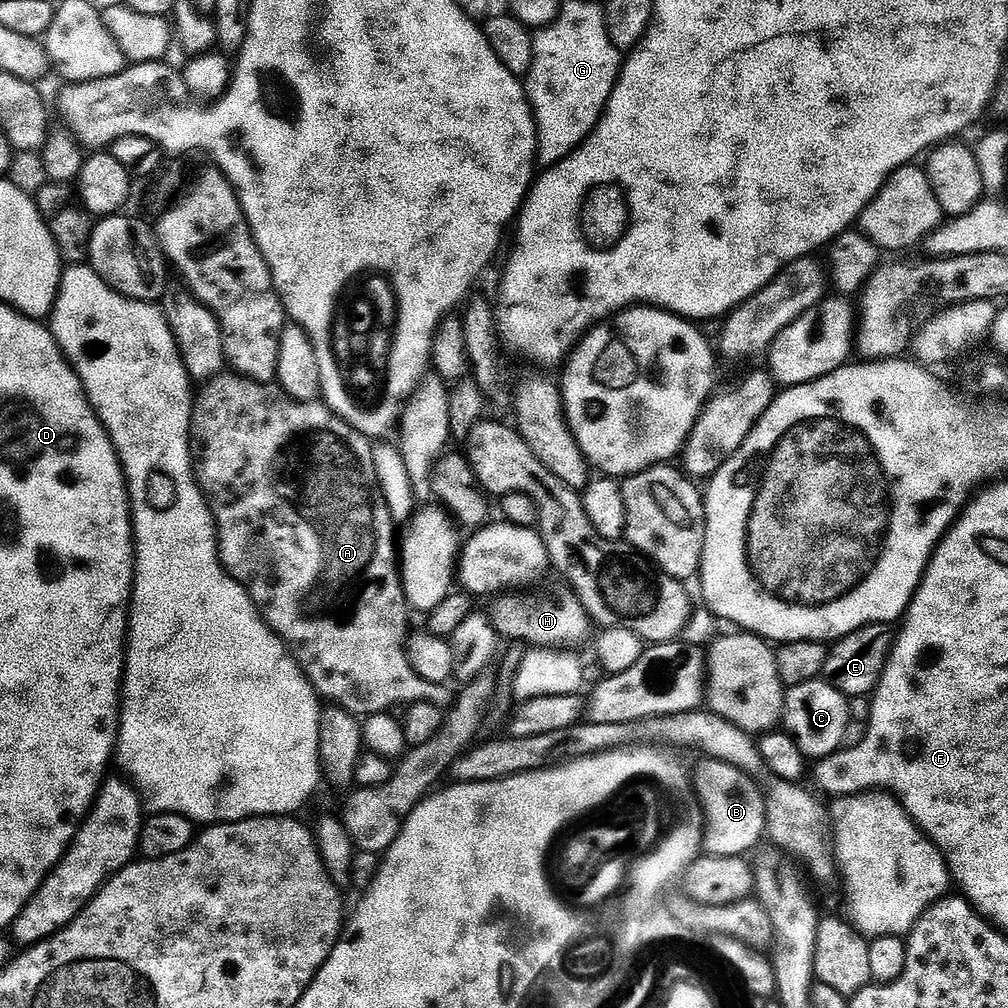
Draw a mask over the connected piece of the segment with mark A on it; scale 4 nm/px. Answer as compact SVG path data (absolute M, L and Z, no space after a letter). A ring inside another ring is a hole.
M225 370L220 375L212 377L201 388L204 389L201 392L199 389L195 393L192 406L192 430L195 445L198 447L198 459L195 461L194 471L197 480L200 481L200 490L204 494L204 499L208 501L208 509L212 512L212 519L216 522L216 539L220 546L220 561L224 563L224 569L251 594L252 601L259 608L260 615L264 617L264 621L269 628L285 644L291 646L290 651L295 656L296 663L300 665L313 688L316 689L321 697L330 698L328 699L329 701L339 705L341 708L345 708L346 711L352 712L353 715L359 718L391 713L396 710L392 708L398 707L399 704L407 706L409 704L426 703L438 706L441 710L447 709L453 703L451 687L448 684L426 682L426 678L422 678L417 674L408 661L406 639L410 632L410 628L407 628L410 605L406 597L404 597L402 568L398 563L398 528L393 523L390 510L387 508L386 498L383 497L379 482L376 480L374 458L372 457L373 441L349 426L345 420L341 420L335 412L328 409L327 404L315 400L296 400L290 394L286 394L286 390L276 382L263 384L257 380L250 379L248 376L241 376L235 370ZM228 424L246 424L246 426L250 424L248 426L250 430L256 428L256 430L260 430L258 436L266 436L268 438L268 442L266 442L268 444L268 454L270 454L268 464L272 464L270 468L274 468L274 474L276 474L276 468L282 470L282 468L286 468L284 464L292 464L292 460L282 460L284 458L284 450L288 446L292 446L294 450L304 450L306 444L300 444L300 442L308 442L308 450L310 452L318 450L318 458L312 456L312 454L308 454L308 458L306 458L308 464L310 464L310 474L296 476L296 496L238 496L236 484L234 482L230 484L230 478L224 478L226 472L222 472L222 470L226 470L226 468L224 468L224 460L220 458L220 446L210 452L212 440L220 438L220 436L214 436L214 434L220 434L222 426L228 432L228 428L230 428Z

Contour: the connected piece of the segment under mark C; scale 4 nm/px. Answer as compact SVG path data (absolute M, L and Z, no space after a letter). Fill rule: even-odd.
M823 678L802 682L802 686L794 686L784 693L783 731L792 736L794 742L798 742L798 750L802 750L809 761L824 760L845 747L848 723L852 720L848 704L849 697L843 696L833 684Z

